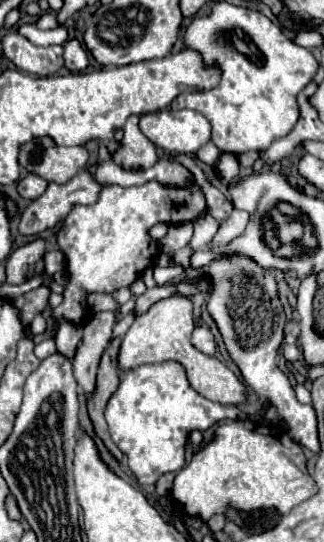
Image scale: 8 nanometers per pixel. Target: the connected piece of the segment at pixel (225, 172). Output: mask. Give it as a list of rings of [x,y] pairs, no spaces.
[[[223,154],[221,162],[219,162],[219,168],[217,168],[217,176],[223,184],[235,180],[239,174],[239,162],[237,162],[237,156],[233,154]]]

